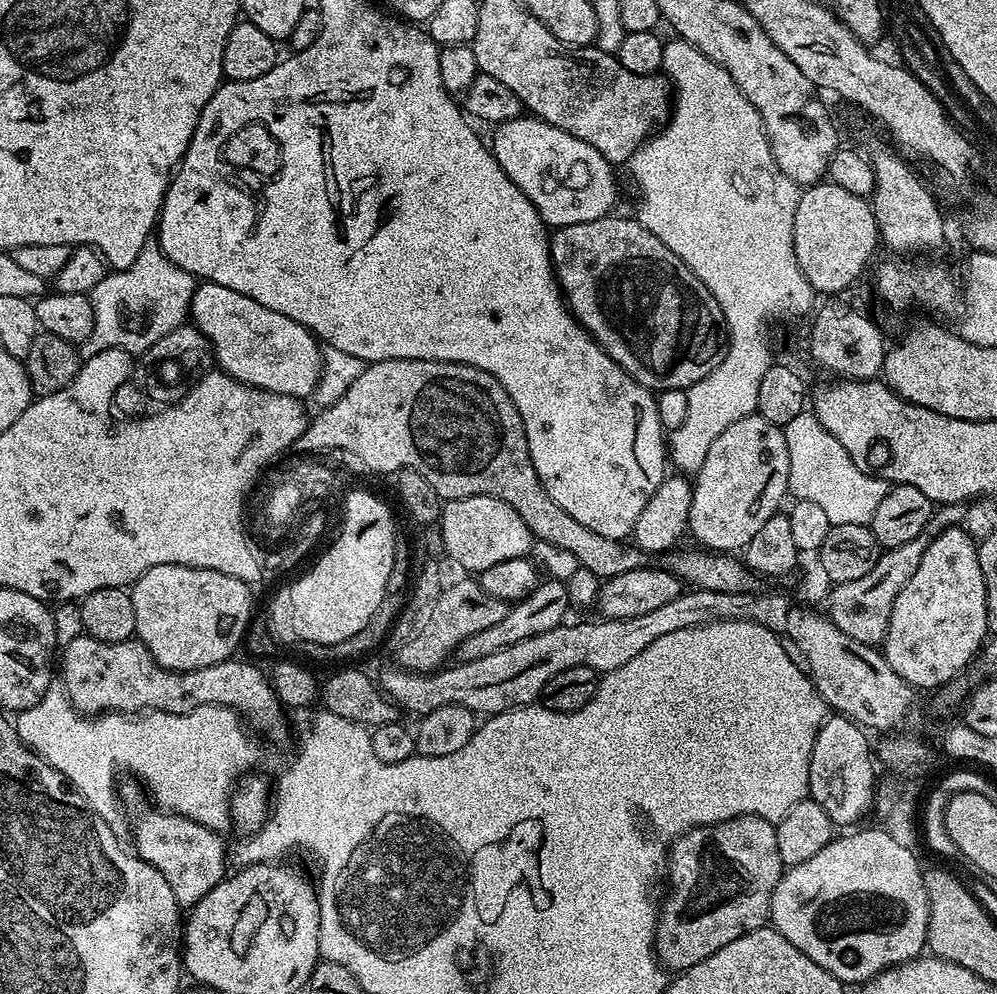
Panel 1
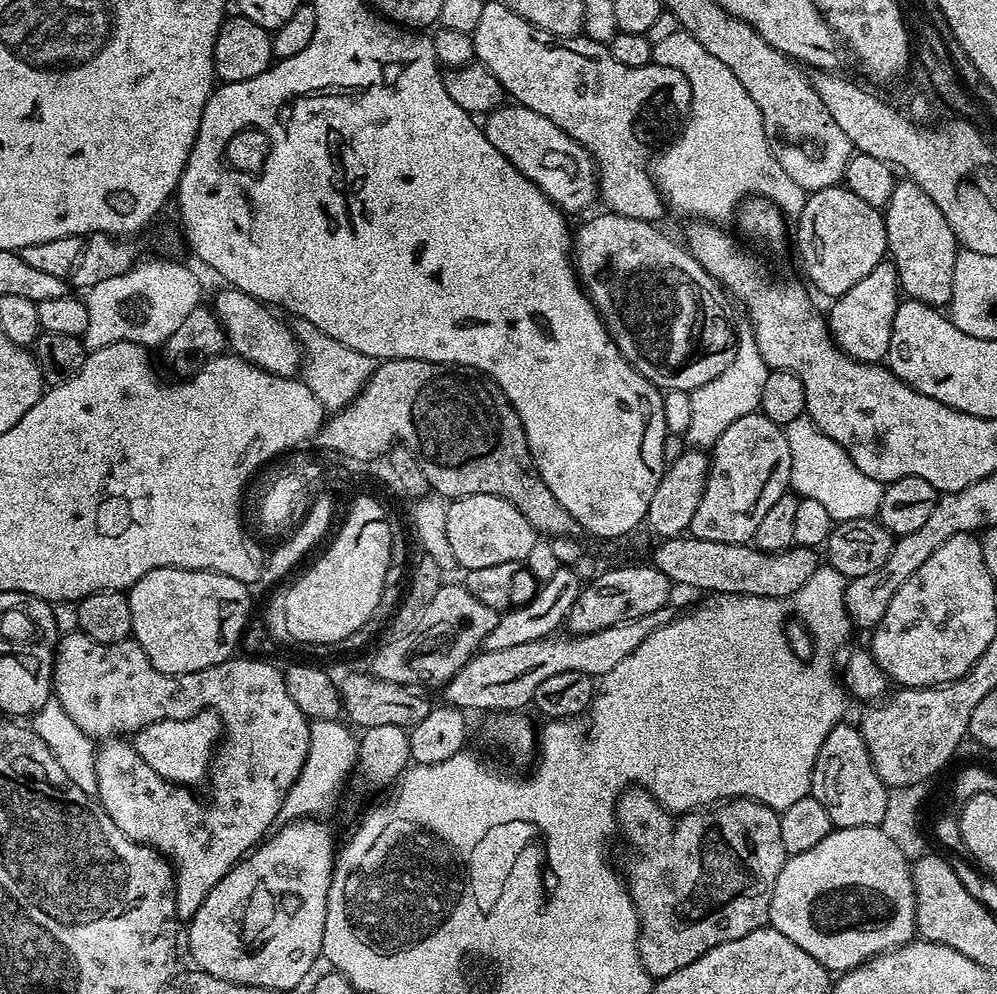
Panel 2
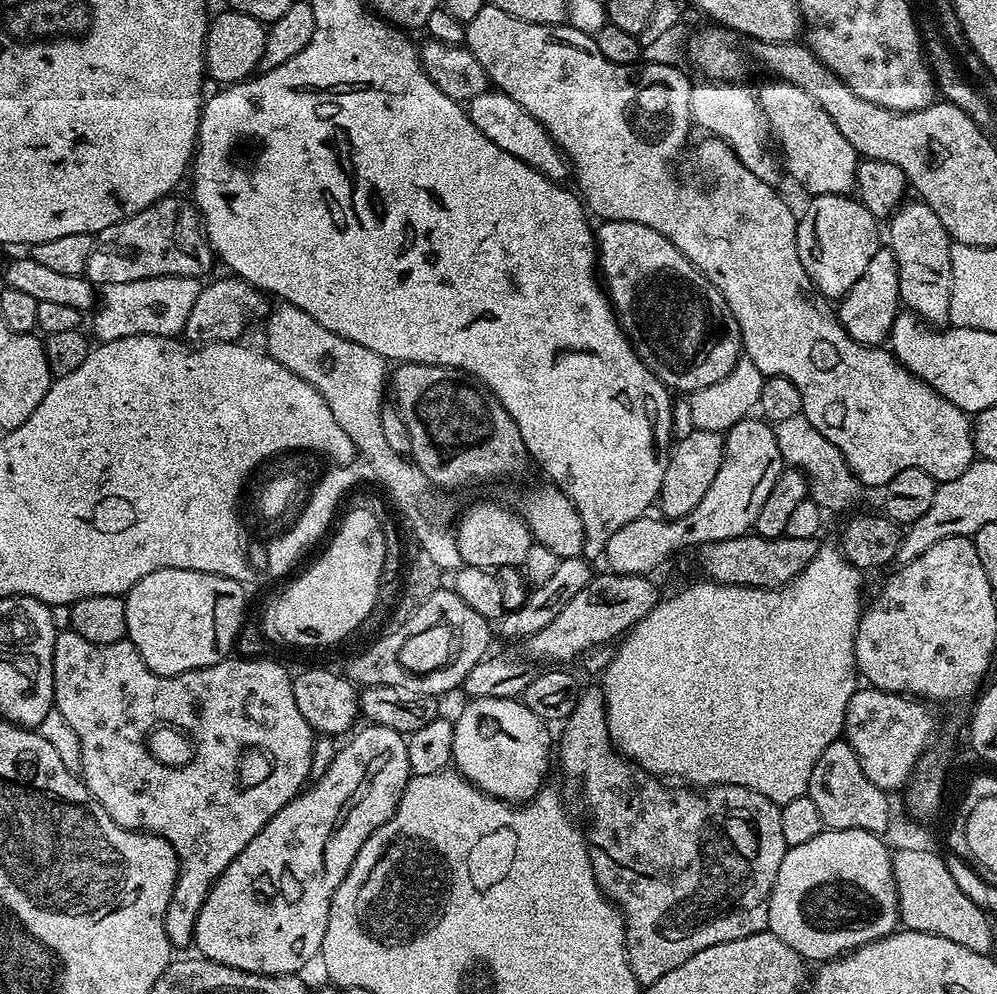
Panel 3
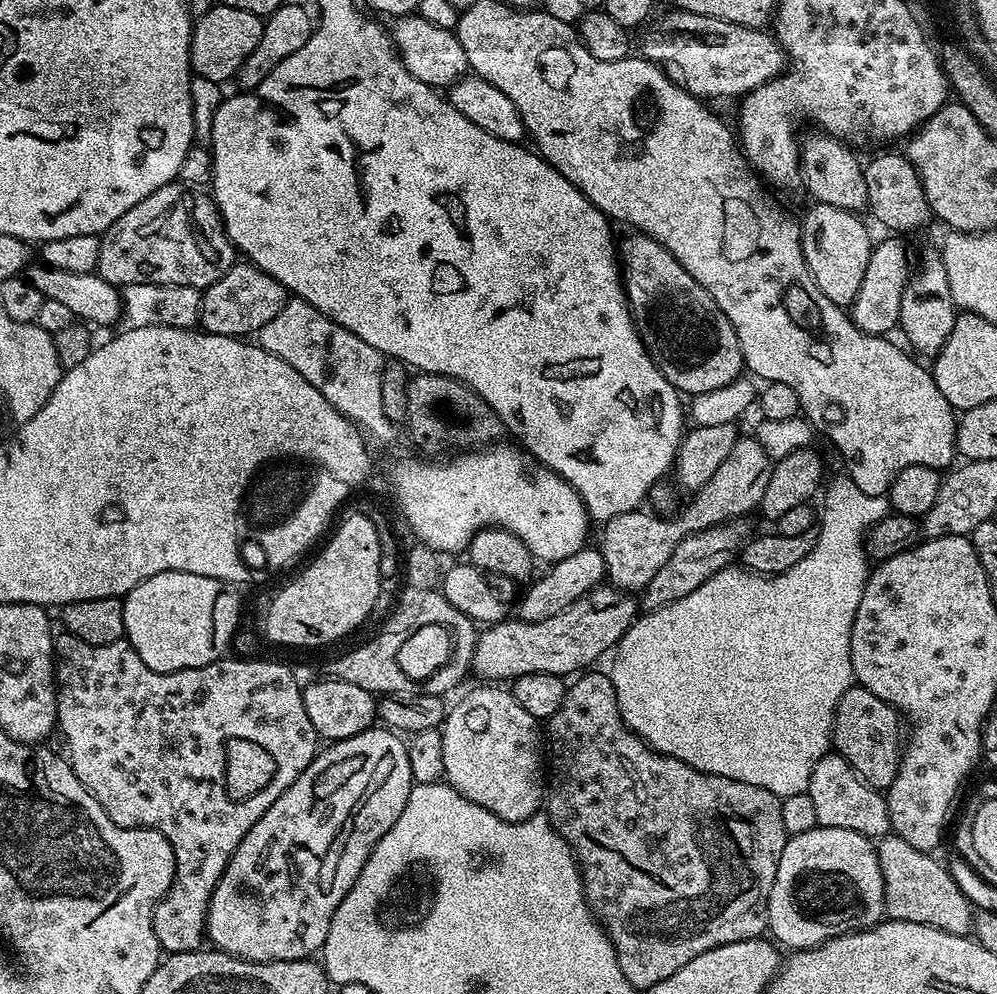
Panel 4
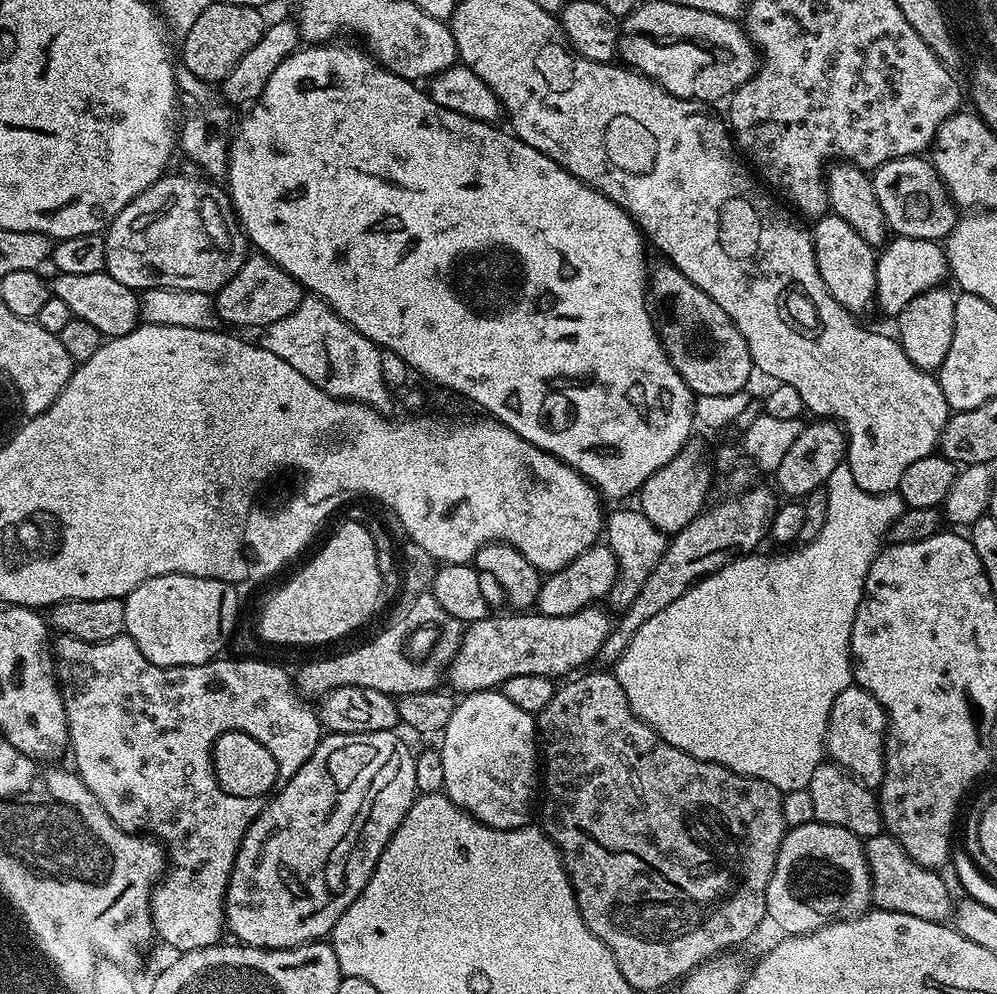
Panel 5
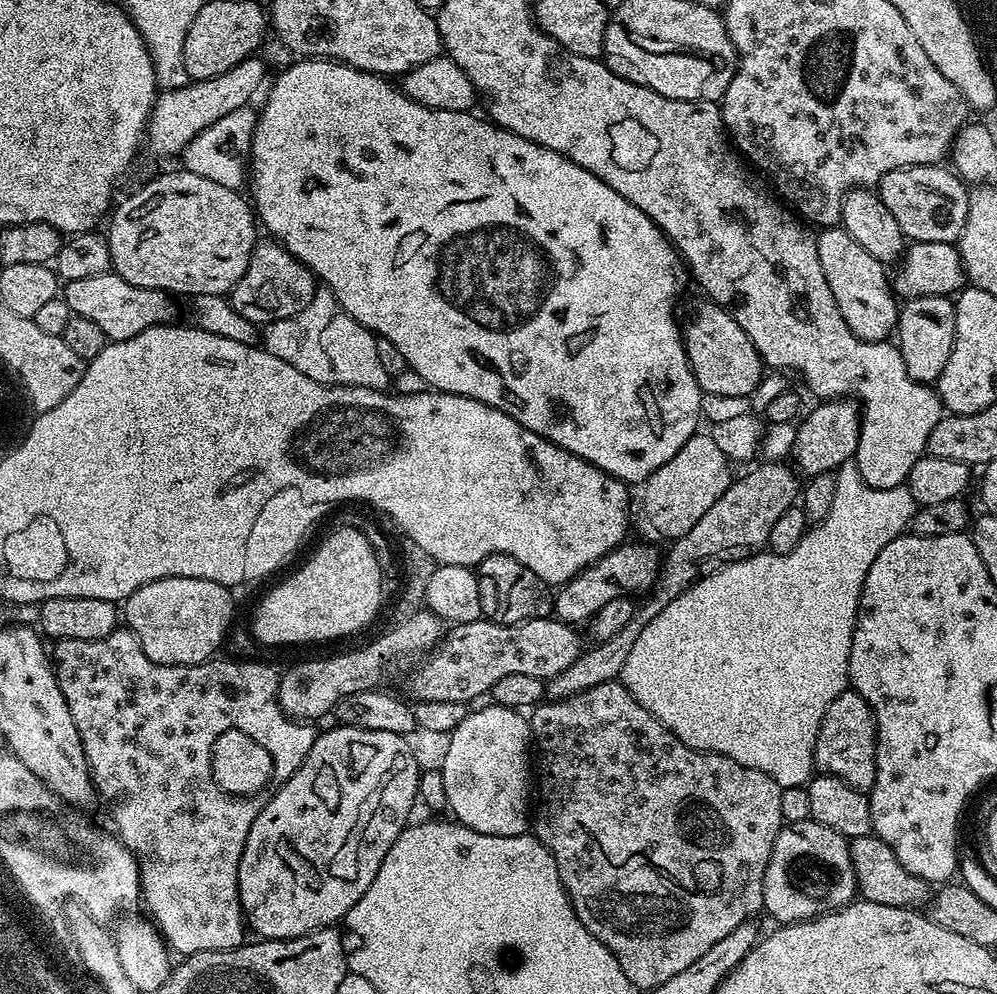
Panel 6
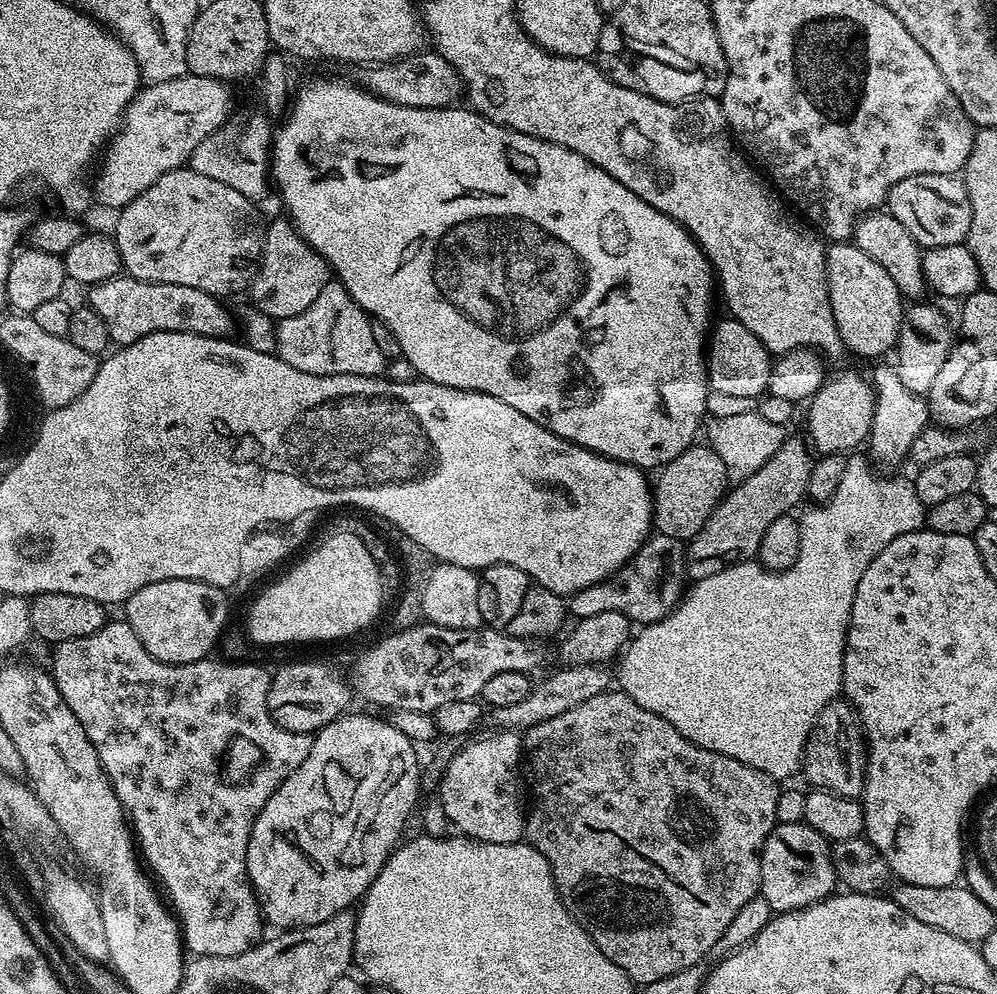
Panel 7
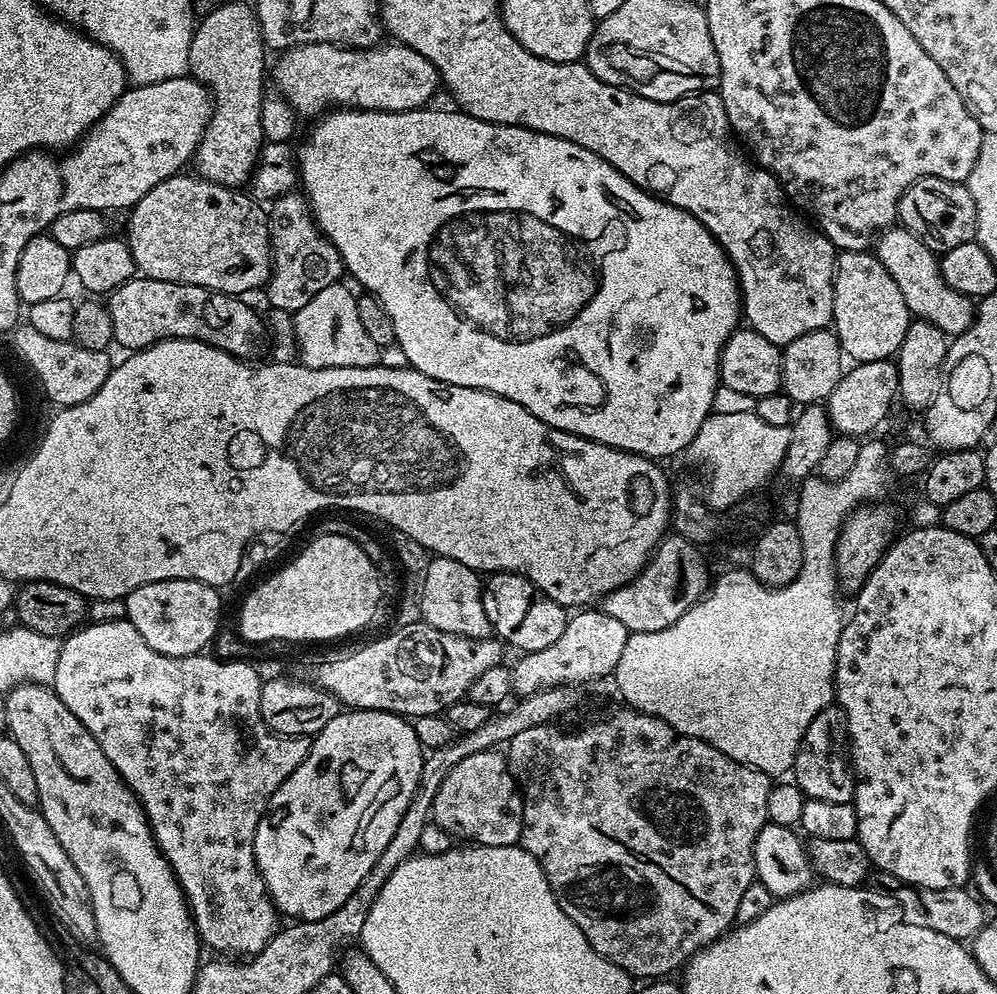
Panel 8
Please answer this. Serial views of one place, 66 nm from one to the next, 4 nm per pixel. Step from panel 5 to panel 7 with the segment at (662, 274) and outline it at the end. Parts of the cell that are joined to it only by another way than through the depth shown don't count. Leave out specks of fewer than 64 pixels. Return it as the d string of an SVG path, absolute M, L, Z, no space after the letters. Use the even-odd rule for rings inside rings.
M731 318L719 320L715 321L710 332L710 339L706 344L709 389L722 394L735 394L741 398L759 398L765 395L768 392L772 372L773 353L768 352L766 346L762 346L762 342L758 342L758 338L754 338L754 334L750 334L750 330L746 330L746 326L742 326L742 322Z

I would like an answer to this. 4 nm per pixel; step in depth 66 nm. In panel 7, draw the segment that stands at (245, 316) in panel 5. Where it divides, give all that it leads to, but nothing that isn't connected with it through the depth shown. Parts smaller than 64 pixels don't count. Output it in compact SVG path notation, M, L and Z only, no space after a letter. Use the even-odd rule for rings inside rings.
M268 220L264 229L264 245L260 251L256 273L248 288L252 304L269 317L281 321L302 314L318 298L319 291L331 283L332 271L323 256L296 232L291 220Z

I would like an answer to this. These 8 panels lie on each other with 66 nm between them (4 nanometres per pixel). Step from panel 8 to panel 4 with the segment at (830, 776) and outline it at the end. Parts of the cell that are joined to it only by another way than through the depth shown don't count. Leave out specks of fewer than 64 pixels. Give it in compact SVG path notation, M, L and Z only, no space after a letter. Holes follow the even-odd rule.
M853 686L842 694L832 723L832 748L868 785L877 790L887 790L894 782L902 755L902 717L882 698L870 694L870 690Z

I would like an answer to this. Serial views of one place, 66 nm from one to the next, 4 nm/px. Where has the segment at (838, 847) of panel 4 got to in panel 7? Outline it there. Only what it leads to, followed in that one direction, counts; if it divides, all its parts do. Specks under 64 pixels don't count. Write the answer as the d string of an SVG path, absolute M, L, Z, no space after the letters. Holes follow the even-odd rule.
M777 823L760 851L759 895L770 902L773 913L793 912L825 900L837 891L836 867L830 842L808 824Z

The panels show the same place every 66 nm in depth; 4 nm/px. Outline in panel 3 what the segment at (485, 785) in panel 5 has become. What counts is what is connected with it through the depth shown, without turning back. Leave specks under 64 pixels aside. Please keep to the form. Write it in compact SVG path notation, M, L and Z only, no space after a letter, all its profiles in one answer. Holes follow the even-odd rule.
M516 698L469 699L468 703L455 717L454 750L452 761L455 769L476 788L490 793L499 800L511 804L527 803L540 792L545 783L544 776L550 764L550 748L554 746L554 736L548 730L547 721L538 718L529 707Z

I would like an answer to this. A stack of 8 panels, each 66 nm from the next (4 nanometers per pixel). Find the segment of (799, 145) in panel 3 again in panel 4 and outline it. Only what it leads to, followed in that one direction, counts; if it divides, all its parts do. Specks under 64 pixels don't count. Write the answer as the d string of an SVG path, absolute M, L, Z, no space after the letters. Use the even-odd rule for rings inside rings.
M815 134L803 141L800 149L802 182L815 203L838 206L838 210L859 213L868 203L866 194L865 165L855 156L853 149L845 141L835 136ZM852 151L852 152L851 152ZM861 208L861 209L860 209Z

